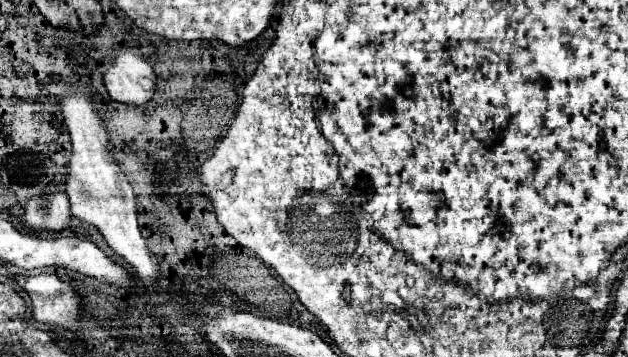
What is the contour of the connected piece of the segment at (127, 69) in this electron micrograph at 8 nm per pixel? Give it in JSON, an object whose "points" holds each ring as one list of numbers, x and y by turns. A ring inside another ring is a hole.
{"points":[[121,50,105,74,105,88,115,102,141,106,155,94,157,76,147,60]]}

